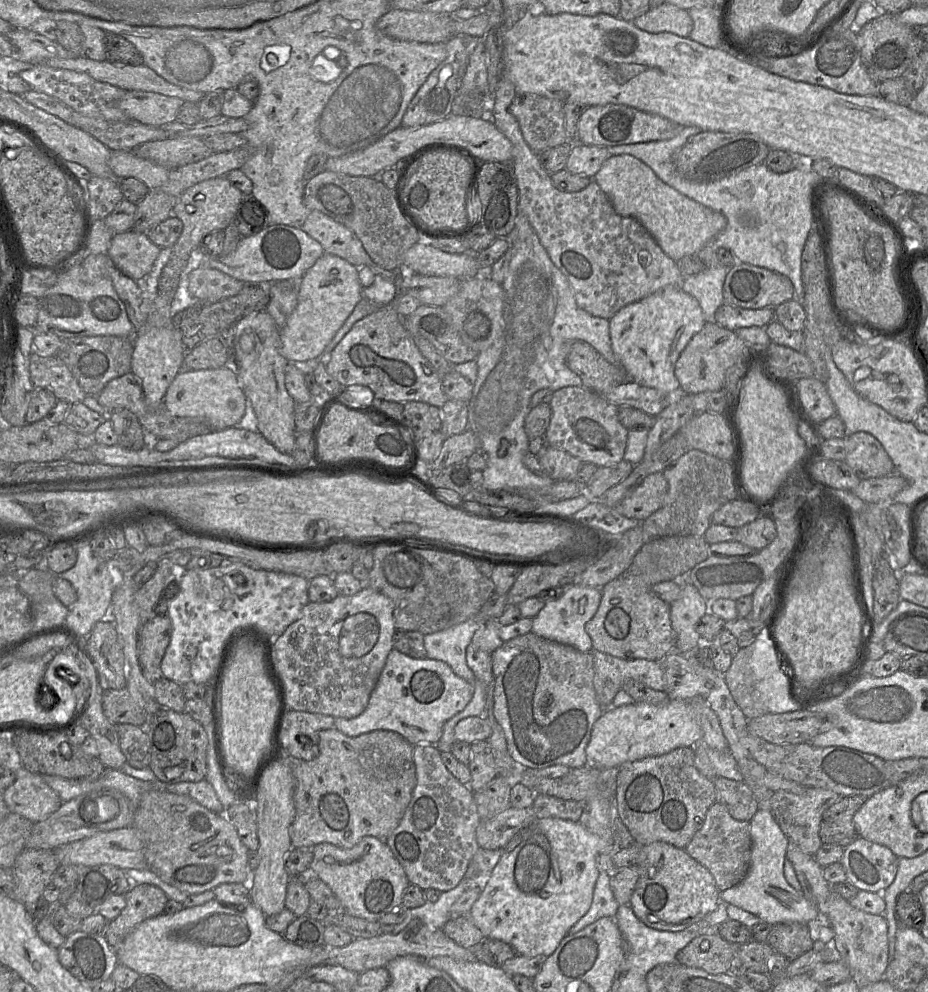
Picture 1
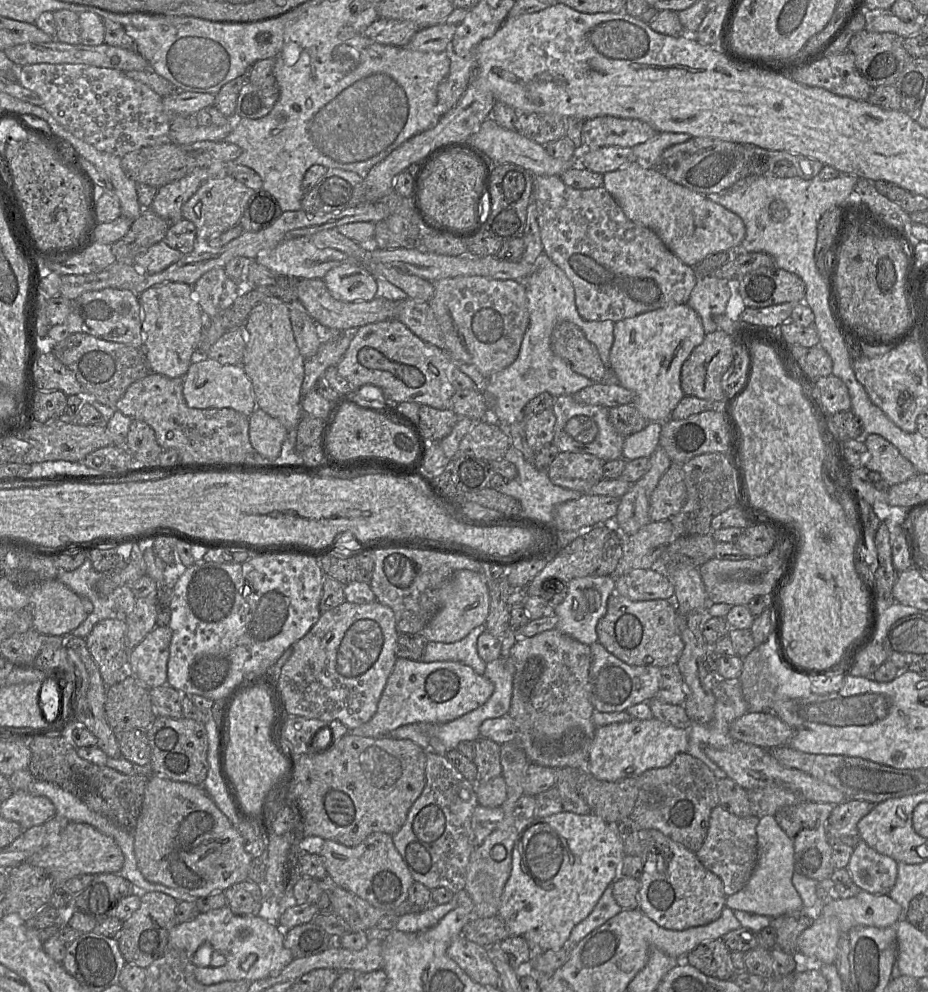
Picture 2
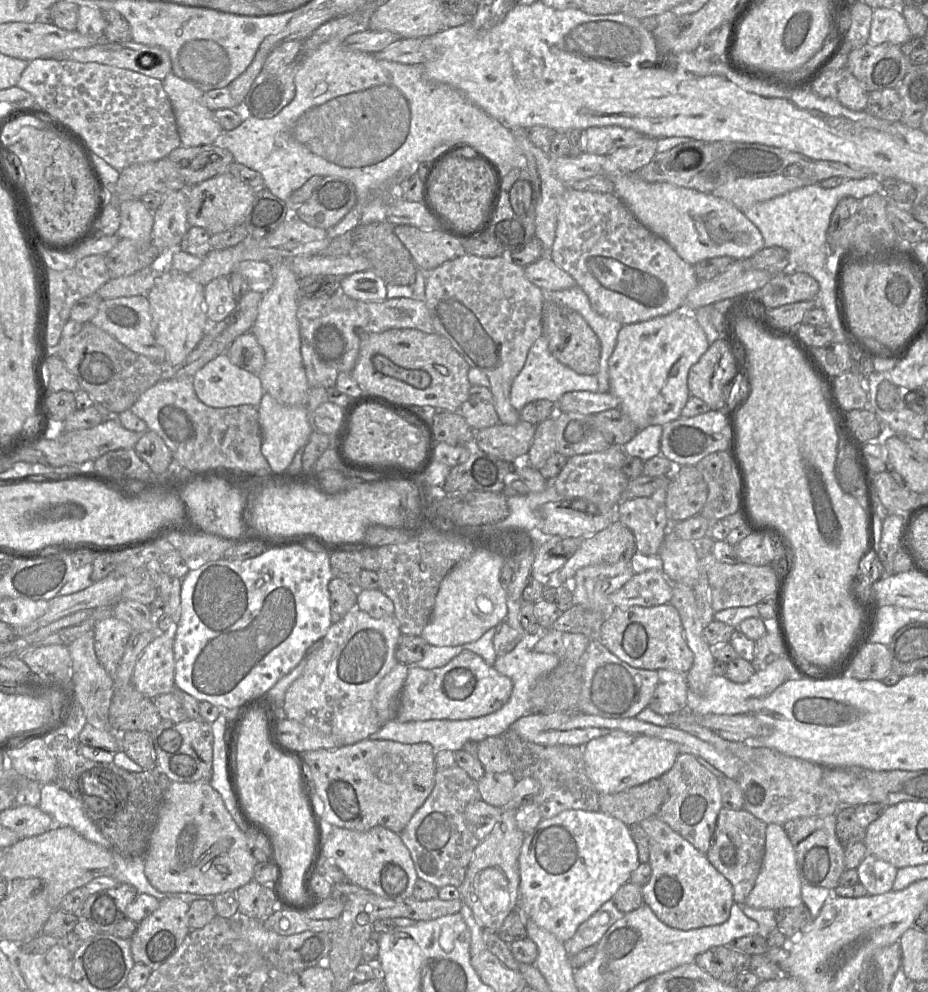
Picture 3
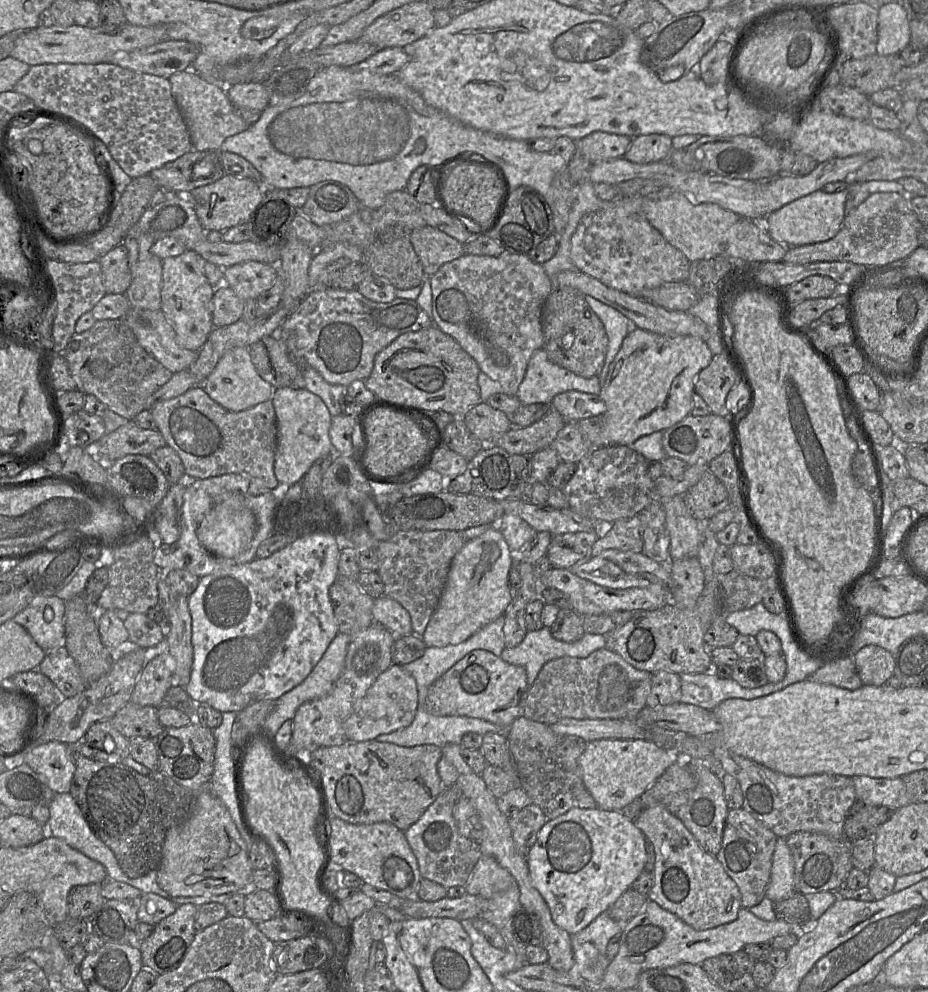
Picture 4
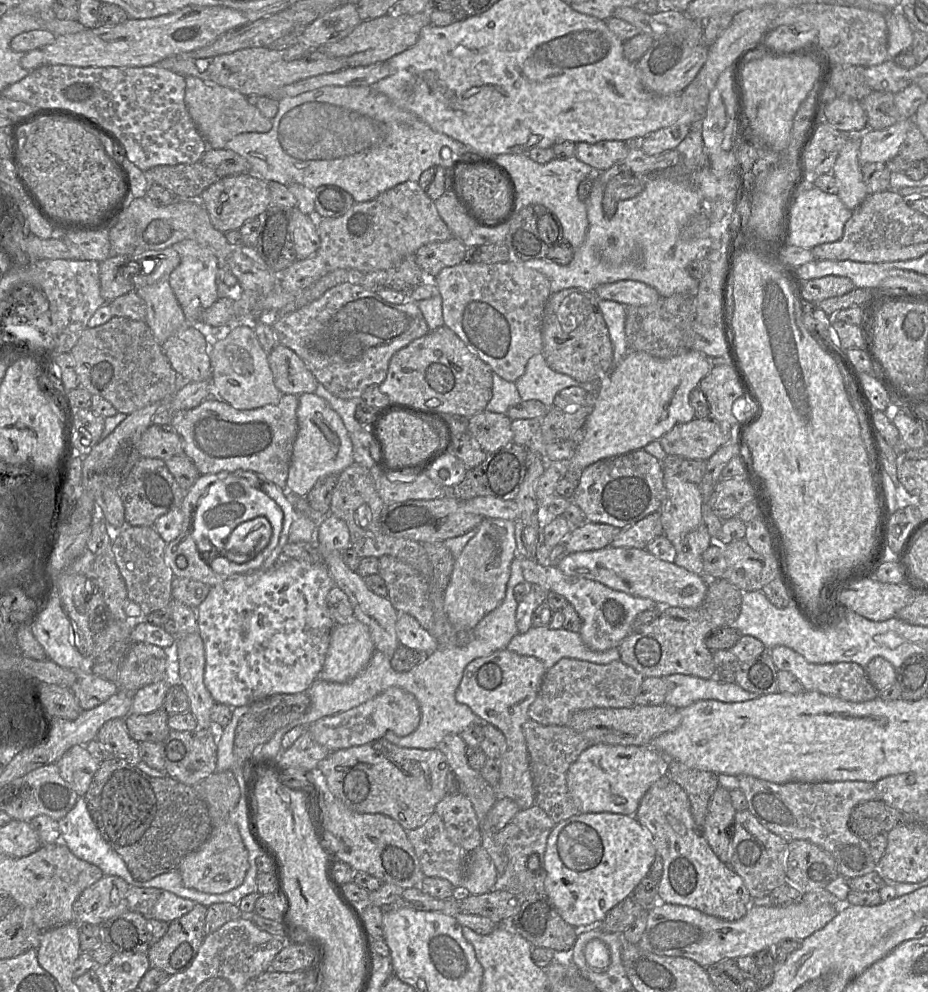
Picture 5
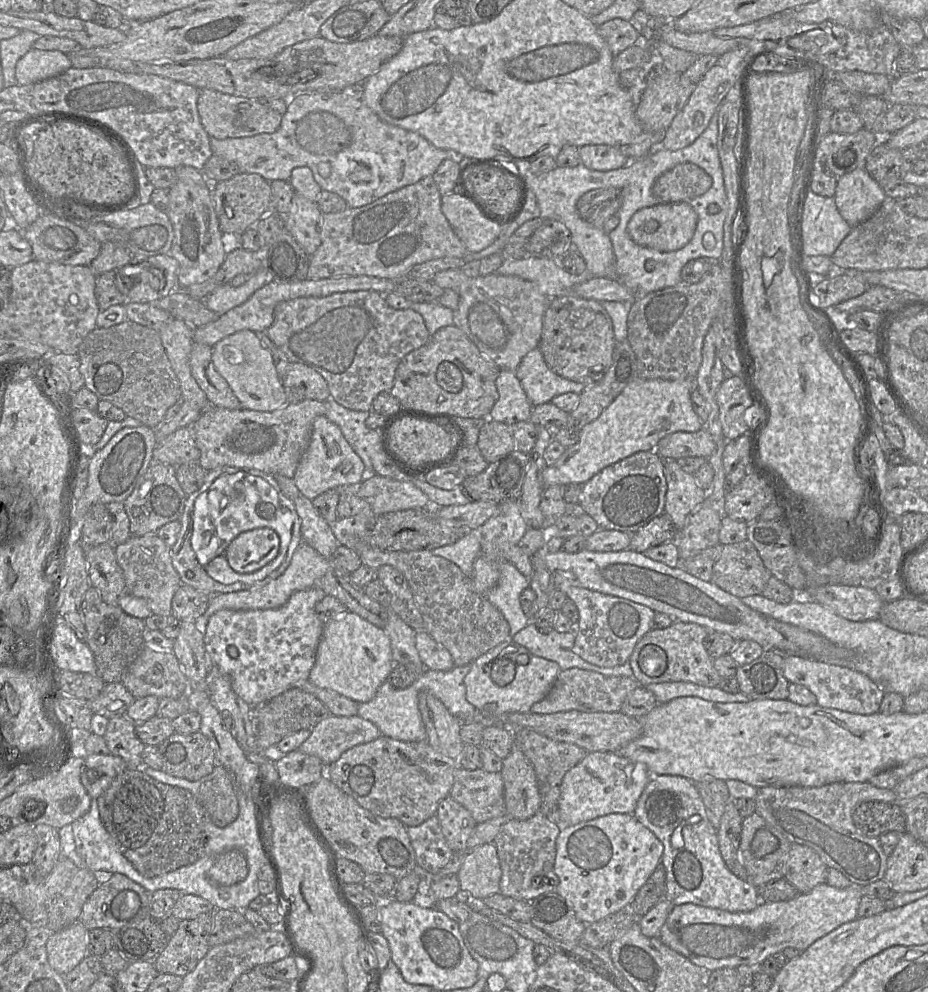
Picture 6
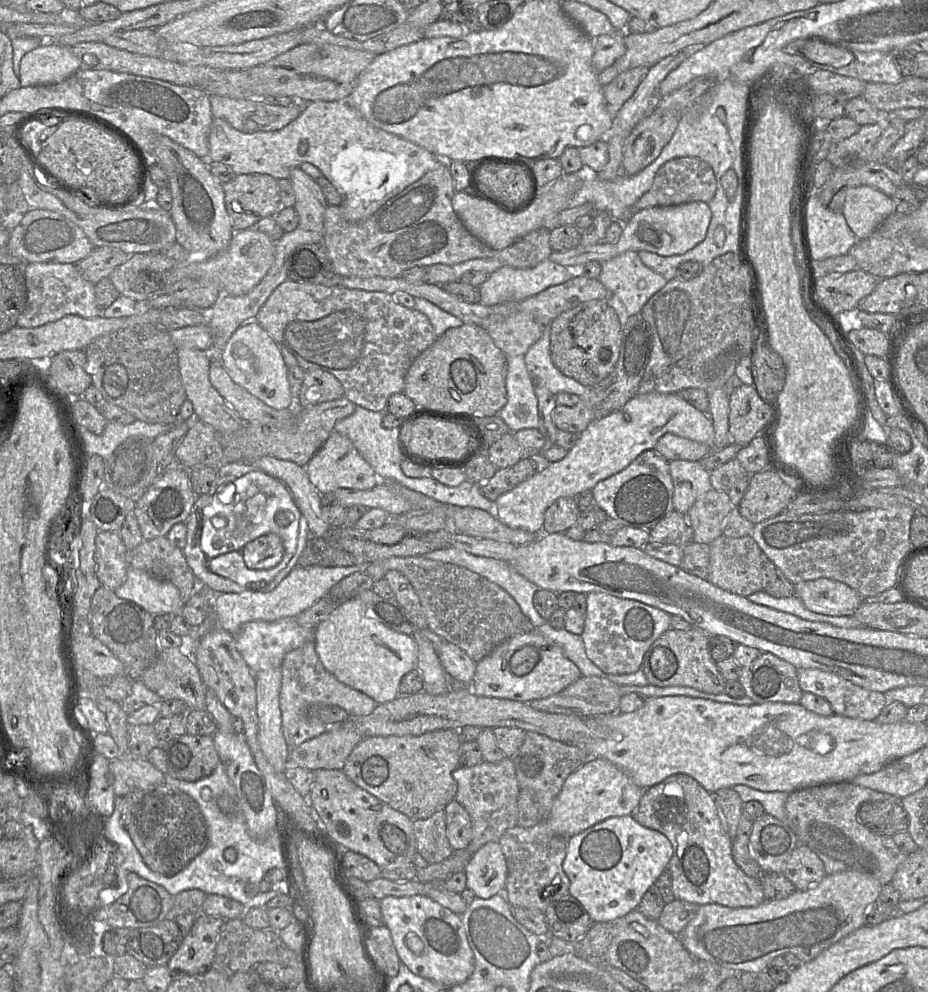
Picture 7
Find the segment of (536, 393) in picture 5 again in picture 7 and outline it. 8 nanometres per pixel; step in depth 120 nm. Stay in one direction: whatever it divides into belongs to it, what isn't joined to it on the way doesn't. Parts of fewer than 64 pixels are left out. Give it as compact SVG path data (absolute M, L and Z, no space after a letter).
M548 327L544 328L541 337L528 349L523 357L534 384L546 387L553 395L568 392L581 396L587 391L588 387L566 377L554 366L551 359Z

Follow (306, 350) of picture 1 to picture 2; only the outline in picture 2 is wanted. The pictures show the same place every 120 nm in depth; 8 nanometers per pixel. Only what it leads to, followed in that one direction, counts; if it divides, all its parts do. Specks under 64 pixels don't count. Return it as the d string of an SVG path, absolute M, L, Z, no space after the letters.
M341 265L330 269L323 281L331 295L340 301L370 301L376 297L376 278L360 265Z

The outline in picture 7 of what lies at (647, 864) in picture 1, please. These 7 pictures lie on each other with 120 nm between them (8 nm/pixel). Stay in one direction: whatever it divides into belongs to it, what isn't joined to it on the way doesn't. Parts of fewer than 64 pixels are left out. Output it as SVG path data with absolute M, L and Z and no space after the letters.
M674 774L644 790L633 812L633 818L640 825L661 832L671 841L674 852L668 869L676 899L698 905L720 904L731 908L755 907L765 900L760 880L746 875L733 859L732 838L722 826L713 793L703 788L692 777L686 774Z

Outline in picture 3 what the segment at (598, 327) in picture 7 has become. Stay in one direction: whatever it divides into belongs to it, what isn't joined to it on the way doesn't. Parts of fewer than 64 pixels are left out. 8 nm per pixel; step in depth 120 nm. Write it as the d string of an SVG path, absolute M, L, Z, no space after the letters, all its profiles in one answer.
M546 300L542 309L542 327L549 349L559 362L578 374L597 376L601 344L596 333L580 313L562 304Z

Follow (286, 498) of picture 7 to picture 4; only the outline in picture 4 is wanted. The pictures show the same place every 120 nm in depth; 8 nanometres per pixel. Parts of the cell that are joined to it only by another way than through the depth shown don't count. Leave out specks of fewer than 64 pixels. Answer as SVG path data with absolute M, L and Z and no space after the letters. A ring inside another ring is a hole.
M271 492L258 496L243 493L229 494L221 503L216 503L214 508L201 521L197 529L198 539L207 550L215 552L217 556L233 558L231 561L234 561L234 564L251 562L256 559L256 551L259 545L272 535L273 503ZM255 523L258 527L256 535L254 534ZM245 548L248 548L247 551L238 555Z

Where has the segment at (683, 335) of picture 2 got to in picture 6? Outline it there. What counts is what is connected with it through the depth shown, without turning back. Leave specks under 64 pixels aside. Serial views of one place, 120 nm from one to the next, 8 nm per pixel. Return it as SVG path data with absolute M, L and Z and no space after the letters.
M636 379L631 382L616 399L594 421L580 431L580 440L566 449L555 462L549 464L543 472L544 488L551 485L564 486L570 483L583 485L605 467L612 465L640 451L655 450L657 443L674 432L696 432L703 423L695 413L690 393L695 387L694 380Z

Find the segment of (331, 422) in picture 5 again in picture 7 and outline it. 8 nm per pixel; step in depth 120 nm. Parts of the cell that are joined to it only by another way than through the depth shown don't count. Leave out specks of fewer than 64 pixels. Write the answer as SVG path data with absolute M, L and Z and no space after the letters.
M337 431L330 433L305 469L310 482L321 495L331 494L337 489L369 490L381 482L348 437Z

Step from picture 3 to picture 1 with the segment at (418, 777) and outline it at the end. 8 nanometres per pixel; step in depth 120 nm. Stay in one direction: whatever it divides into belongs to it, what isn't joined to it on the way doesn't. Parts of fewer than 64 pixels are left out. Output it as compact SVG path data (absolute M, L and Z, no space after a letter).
M336 728L320 731L316 736L315 754L311 760L293 761L295 779L295 817L291 825L293 849L312 849L320 843L329 843L351 849L362 838L372 836L385 840L400 823L416 786L414 746L399 734L373 731L349 737Z

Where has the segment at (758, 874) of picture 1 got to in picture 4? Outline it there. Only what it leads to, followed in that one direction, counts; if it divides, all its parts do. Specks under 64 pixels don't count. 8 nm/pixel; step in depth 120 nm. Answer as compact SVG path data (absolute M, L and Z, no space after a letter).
M778 837L766 897L773 902L790 898L796 892L794 861L785 838Z

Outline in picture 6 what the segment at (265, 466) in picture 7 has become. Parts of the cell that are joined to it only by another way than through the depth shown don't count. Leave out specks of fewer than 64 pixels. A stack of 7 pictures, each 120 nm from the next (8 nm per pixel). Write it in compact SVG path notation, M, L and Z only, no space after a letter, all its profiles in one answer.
M273 475L283 494L294 504L300 518L303 542L311 546L323 558L331 561L331 555L340 545L330 525L317 512L310 499L305 497L295 485L293 479Z

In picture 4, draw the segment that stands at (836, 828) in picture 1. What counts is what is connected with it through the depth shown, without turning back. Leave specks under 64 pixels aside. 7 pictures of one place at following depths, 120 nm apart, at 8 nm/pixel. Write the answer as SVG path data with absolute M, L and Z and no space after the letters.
M856 801L847 812L844 821L844 839L849 844L853 844L874 836L879 826L889 820L896 810L887 806L868 805L863 801Z

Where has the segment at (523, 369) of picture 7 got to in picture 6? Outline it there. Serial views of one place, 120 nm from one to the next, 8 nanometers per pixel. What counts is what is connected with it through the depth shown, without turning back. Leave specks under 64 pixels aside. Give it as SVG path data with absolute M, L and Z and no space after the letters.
M502 370L496 380L499 399L493 406L489 418L512 426L530 421L533 408L524 391L516 371Z

